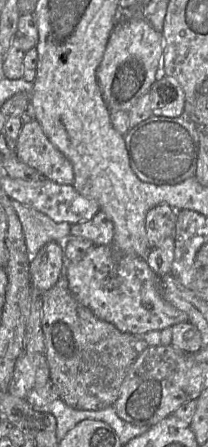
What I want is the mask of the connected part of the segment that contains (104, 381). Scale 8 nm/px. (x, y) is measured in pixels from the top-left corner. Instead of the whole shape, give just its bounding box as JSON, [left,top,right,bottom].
[41,275,138,410]

